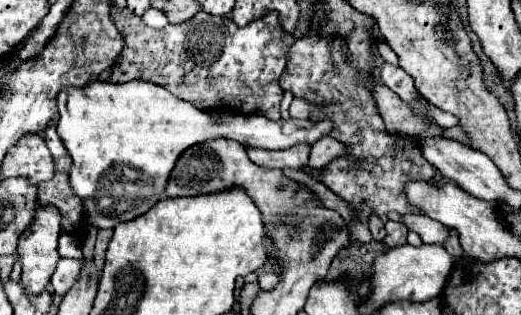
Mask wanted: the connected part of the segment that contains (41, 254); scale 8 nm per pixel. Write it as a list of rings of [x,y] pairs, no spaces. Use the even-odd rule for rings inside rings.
[[[38,207],[34,221],[32,221],[32,229],[22,233],[22,237],[18,239],[18,257],[22,263],[22,287],[26,289],[26,293],[30,295],[38,295],[44,289],[48,289],[50,285],[50,275],[56,269],[56,263],[60,259],[58,255],[58,237],[60,237],[60,219],[62,215],[58,213],[58,209],[50,209],[48,207]]]

